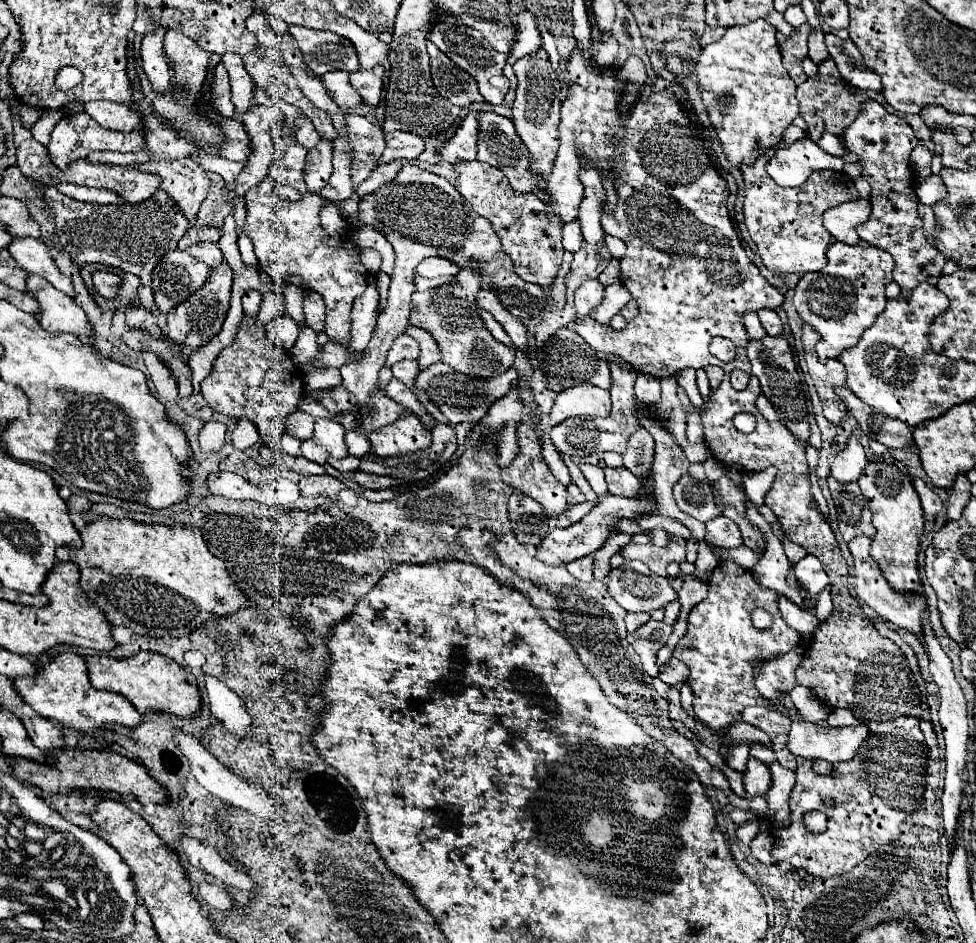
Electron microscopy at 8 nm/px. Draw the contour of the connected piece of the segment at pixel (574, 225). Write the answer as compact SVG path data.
M569 222L563 226L563 248L569 252L577 252L583 244L583 236L581 236L581 226L579 222Z

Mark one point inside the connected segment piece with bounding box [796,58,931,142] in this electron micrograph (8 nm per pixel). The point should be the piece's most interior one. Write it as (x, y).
(840, 101)

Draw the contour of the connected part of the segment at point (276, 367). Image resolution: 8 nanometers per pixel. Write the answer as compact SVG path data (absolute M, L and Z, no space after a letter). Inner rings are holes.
M247 316L239 326L235 342L221 350L221 354L213 362L213 370L201 382L201 394L215 412L221 412L229 418L251 420L257 426L261 440L273 450L281 450L285 418L297 410L303 388L303 376L293 364L291 356L269 342L261 322L253 322Z

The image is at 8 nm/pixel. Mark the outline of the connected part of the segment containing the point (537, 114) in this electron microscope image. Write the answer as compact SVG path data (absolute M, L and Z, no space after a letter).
M541 46L537 52L519 58L513 64L517 76L517 96L513 104L511 122L529 150L529 168L541 178L549 180L559 148L559 108L561 108L561 82L551 66L549 54Z

